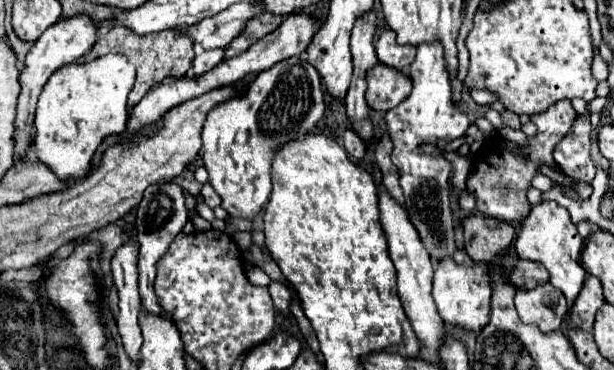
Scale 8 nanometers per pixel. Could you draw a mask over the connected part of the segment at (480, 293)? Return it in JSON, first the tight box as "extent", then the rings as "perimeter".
{"extent":[433,248,491,332],"perimeter":[[[459,248],[455,256],[449,256],[447,260],[441,260],[437,264],[433,278],[433,298],[443,322],[451,326],[479,332],[489,322],[489,298],[491,298],[489,276],[483,266],[479,266],[465,254],[463,248]]]}

